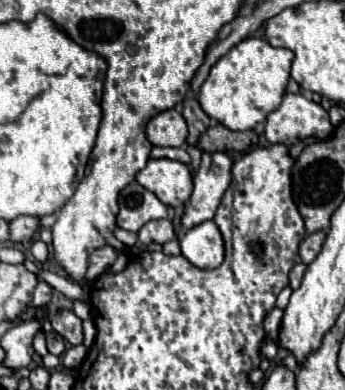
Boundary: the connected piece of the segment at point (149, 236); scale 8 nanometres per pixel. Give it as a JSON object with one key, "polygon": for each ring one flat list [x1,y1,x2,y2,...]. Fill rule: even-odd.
{"polygon":[[161,218,161,220,153,220,147,222,141,230,139,230,139,240,143,244,165,244,169,240,175,240,175,228,173,228,173,220,171,218]]}

